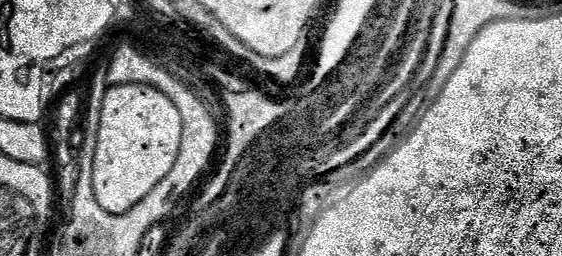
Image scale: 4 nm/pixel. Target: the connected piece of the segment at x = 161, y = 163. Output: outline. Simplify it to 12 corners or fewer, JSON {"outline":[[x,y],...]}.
{"outline":[[111,86],[94,130],[94,198],[126,214],[174,167],[182,114]]}

